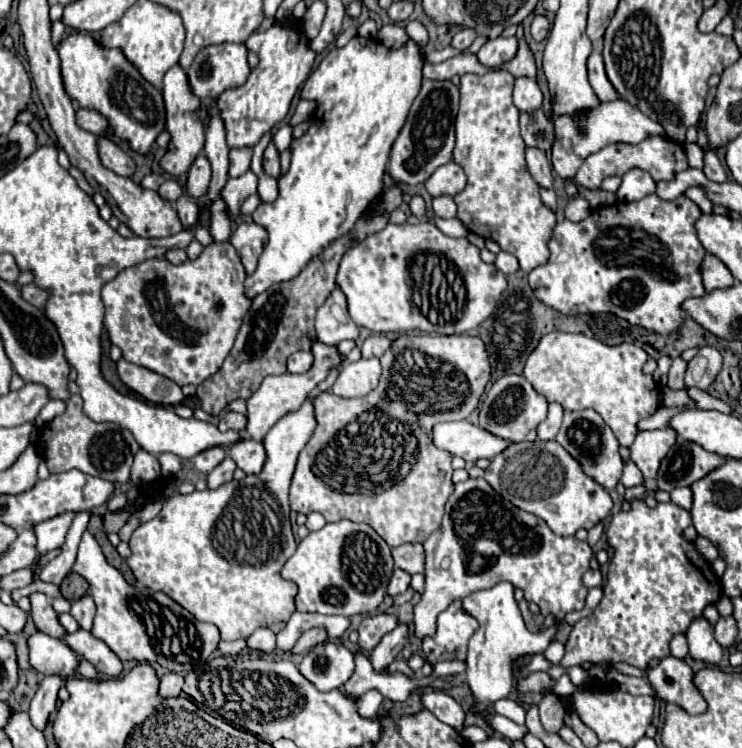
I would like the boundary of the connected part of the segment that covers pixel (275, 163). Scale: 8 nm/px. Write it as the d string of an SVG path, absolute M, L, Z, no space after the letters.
M269 142L267 150L265 150L265 172L273 178L277 178L281 174L281 168L279 168L279 152L275 148L273 142Z

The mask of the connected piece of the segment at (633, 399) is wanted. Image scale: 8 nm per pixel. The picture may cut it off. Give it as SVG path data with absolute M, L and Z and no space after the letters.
M551 332L527 358L525 378L547 402L559 402L567 410L593 408L613 430L619 446L629 448L637 436L637 422L659 408L659 388L641 370L647 358L647 352L633 344L605 346L585 334Z

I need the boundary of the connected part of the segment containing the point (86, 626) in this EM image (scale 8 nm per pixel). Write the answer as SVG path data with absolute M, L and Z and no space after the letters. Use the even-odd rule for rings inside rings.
M85 594L83 598L75 600L71 606L71 616L77 620L77 624L83 630L91 630L93 626L93 618L95 618L95 602L89 594Z

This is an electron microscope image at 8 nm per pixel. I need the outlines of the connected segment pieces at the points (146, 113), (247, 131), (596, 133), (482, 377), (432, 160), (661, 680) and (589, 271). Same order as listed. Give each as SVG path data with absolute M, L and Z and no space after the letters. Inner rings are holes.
M73 32L63 40L59 44L59 58L61 58L61 72L67 94L73 100L77 100L83 108L97 110L101 116L105 116L111 124L113 136L127 140L131 150L139 154L149 154L157 136L165 132L165 104L161 92L153 88L147 80L143 80L137 68L123 56L123 52L119 52L119 48L99 48L99 42L85 32Z
M273 24L267 32L255 32L245 46L259 56L257 68L243 86L229 88L219 96L219 112L223 116L227 144L231 148L255 146L263 134L267 134L287 116L291 100L311 74L315 60L315 52L311 50L305 32L295 26Z
M611 100L611 102L599 102L595 108L577 112L577 114L553 114L551 122L555 126L555 142L551 148L551 162L555 172L561 178L575 176L585 160L585 156L597 152L599 148L613 144L613 142L627 142L627 144L639 144L639 140L645 140L647 136L665 136L663 128L655 124L649 116L643 116L635 106L627 104L627 100Z
M401 334L381 356L383 374L379 386L361 398L339 398L323 392L315 398L317 428L299 454L291 482L291 510L321 512L327 522L349 518L369 524L389 546L425 542L443 518L443 506L453 492L451 454L431 444L431 424L465 420L479 402L489 380L489 364L483 342L477 336Z
M425 80L421 90L409 110L407 122L401 128L389 156L387 174L395 182L421 184L425 182L435 168L453 160L455 146L455 116L459 110L459 88L451 80Z
M673 656L659 660L649 668L647 678L657 696L665 702L679 704L689 714L699 714L707 708L707 702L693 684L693 672L683 660L675 660Z
M649 194L639 202L617 202L607 208L597 208L581 222L563 220L553 230L549 262L529 274L531 290L543 304L567 316L609 312L657 334L673 332L683 322L679 304L683 304L687 296L703 296L705 292L699 272L705 252L695 236L695 220L699 216L699 206L685 196L667 202L657 194Z

